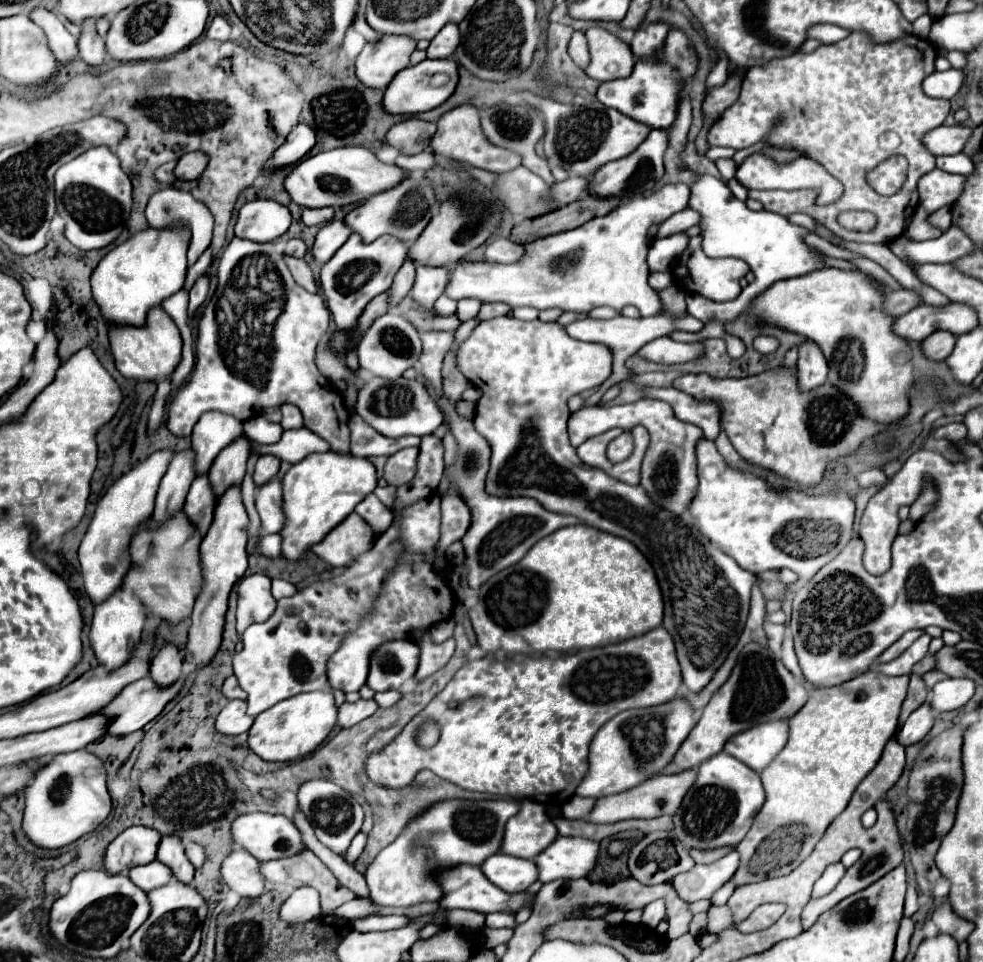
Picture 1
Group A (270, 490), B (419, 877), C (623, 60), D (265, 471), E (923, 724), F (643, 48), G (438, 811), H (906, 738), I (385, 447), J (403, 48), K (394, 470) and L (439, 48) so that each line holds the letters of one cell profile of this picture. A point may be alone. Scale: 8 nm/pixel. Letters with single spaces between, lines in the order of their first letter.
A
B G
C
D
E H
F
I
J
K
L

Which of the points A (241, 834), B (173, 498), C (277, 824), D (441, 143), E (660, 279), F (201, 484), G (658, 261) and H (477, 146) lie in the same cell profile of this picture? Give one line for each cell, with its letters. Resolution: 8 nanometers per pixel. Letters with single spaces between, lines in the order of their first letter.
A C
B
D H
E
F
G

